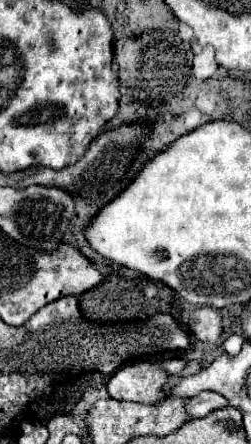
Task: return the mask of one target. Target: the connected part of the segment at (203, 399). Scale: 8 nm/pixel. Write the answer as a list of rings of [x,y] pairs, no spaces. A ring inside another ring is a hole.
[[[205,390],[205,392],[201,392],[201,394],[197,394],[195,398],[189,400],[187,410],[189,410],[191,418],[201,418],[201,416],[207,416],[209,412],[213,412],[213,410],[223,408],[223,406],[227,406],[227,398],[225,396]]]

